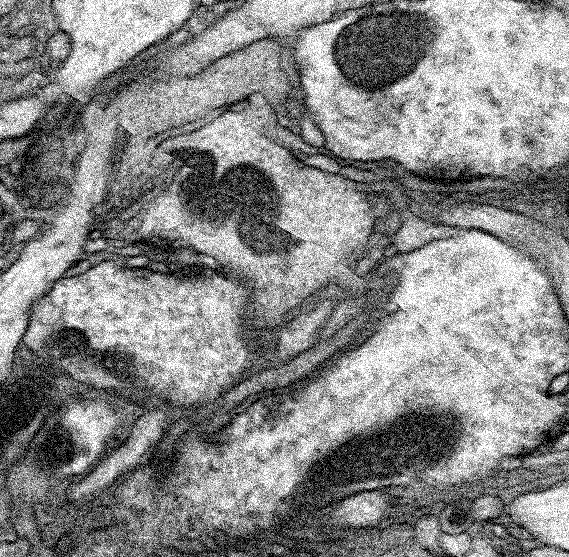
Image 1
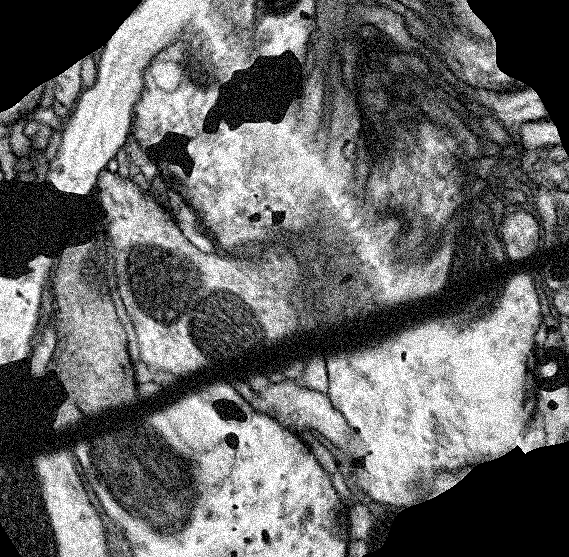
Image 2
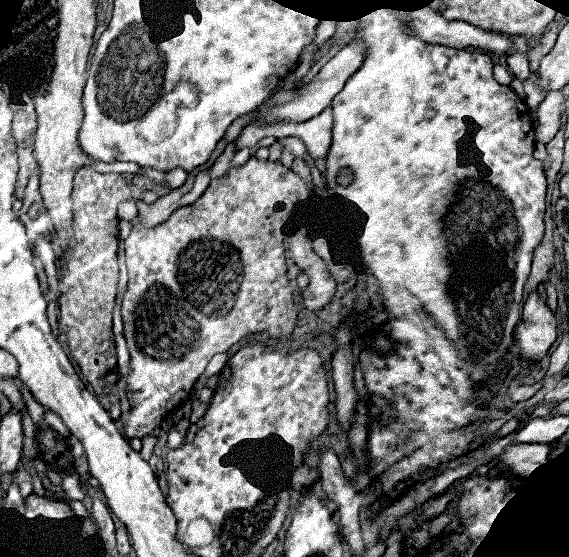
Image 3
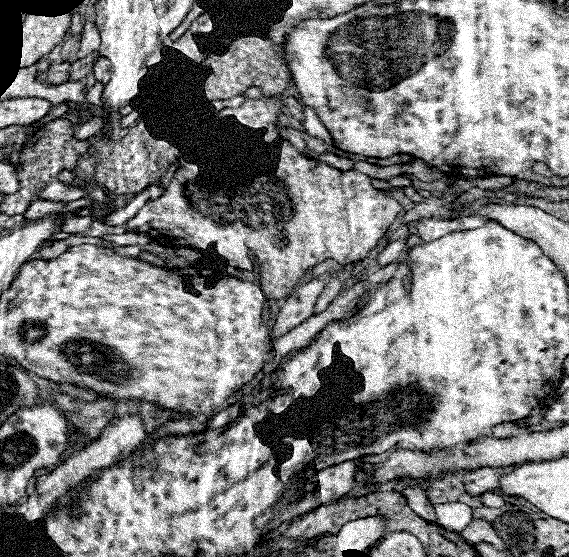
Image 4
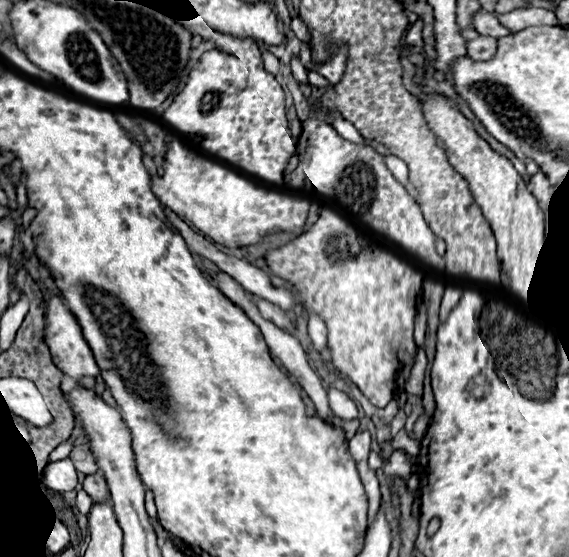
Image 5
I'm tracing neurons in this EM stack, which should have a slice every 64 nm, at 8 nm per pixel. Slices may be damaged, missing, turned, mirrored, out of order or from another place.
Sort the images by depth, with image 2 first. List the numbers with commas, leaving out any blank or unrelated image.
2, 3, 1, 4, 5

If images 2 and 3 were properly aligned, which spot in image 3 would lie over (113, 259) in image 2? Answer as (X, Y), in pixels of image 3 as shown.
(123, 346)

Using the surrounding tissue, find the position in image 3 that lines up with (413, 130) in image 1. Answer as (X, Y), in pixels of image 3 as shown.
(217, 80)

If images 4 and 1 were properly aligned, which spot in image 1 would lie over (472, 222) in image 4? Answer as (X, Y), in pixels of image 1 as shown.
(456, 231)

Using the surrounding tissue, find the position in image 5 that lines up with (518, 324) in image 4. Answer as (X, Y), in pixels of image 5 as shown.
(256, 527)

